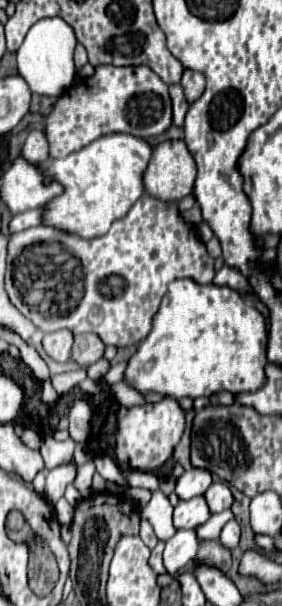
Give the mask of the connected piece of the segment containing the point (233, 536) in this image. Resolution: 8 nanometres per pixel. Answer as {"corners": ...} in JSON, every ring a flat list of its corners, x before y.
{"corners":[[230,520,224,528,222,528,222,534,220,534,220,542,224,544,224,548,232,550,238,546,238,540,240,540,240,526,236,520]]}

